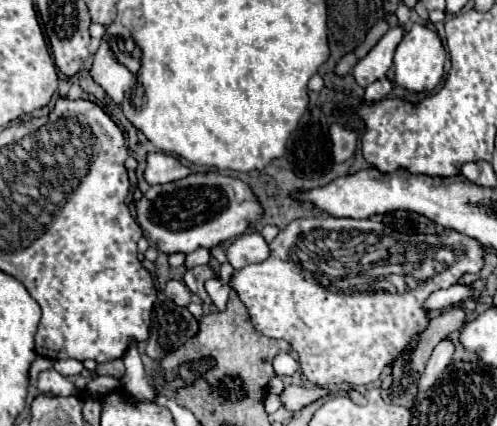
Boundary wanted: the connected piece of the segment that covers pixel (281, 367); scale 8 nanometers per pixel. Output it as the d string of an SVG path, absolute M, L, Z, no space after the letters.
M279 354L279 356L273 360L273 366L275 366L275 372L277 372L279 376L285 376L285 374L293 376L293 374L299 370L299 364L297 364L297 360L293 358L293 354Z

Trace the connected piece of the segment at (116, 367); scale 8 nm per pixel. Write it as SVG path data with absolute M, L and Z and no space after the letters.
M111 360L111 362L105 362L105 364L99 364L97 370L95 370L99 376L107 374L107 376L113 376L113 378L121 378L123 372L125 372L125 366L123 366L123 360Z

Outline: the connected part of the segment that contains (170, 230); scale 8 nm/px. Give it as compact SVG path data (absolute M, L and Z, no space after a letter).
M219 172L189 174L177 182L151 186L135 208L139 226L165 254L189 254L197 248L211 250L213 246L243 234L261 216L261 204L255 200L251 188L241 180Z

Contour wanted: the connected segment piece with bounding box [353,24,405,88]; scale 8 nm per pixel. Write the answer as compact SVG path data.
M397 24L395 28L391 28L373 48L371 52L361 58L355 68L353 68L353 76L357 80L359 86L367 88L371 82L375 80L383 80L391 68L391 60L393 60L393 52L395 46L401 42L405 30Z

